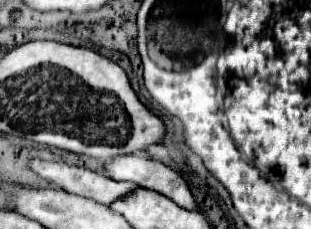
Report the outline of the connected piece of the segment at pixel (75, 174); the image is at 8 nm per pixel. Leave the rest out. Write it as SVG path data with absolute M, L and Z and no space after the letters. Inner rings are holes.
M33 159L29 165L37 175L57 183L67 193L75 193L75 195L93 199L93 201L103 203L103 205L109 205L109 203L113 203L113 199L121 199L121 197L129 195L129 191L139 189L133 183L113 181L113 179L109 179L97 171L67 165L67 163Z

